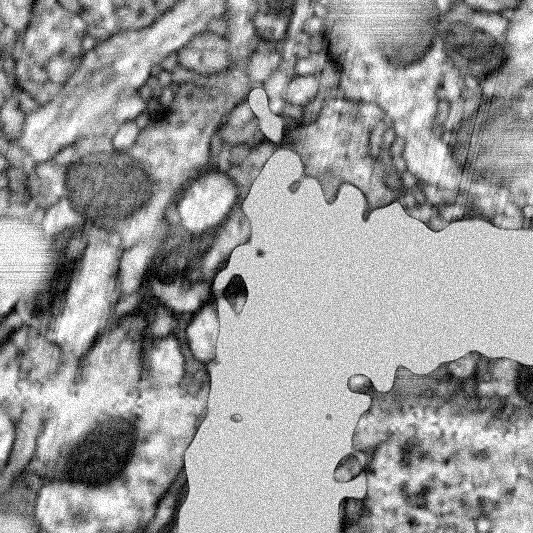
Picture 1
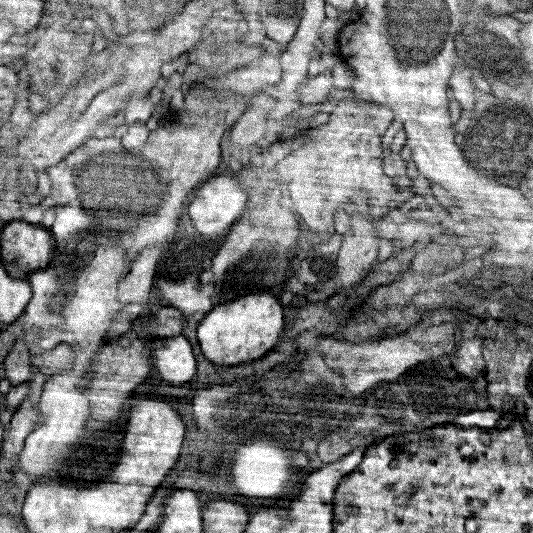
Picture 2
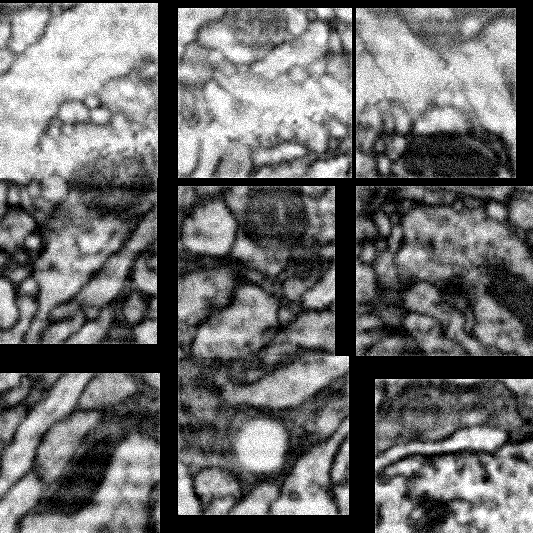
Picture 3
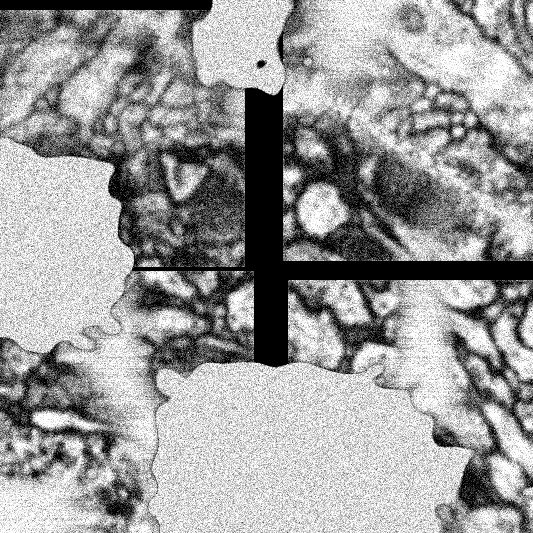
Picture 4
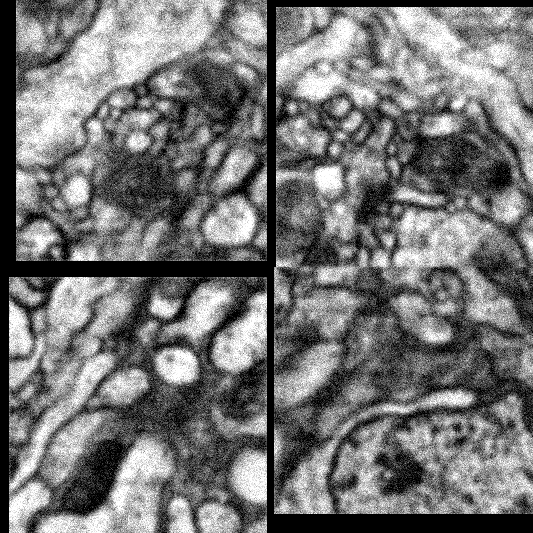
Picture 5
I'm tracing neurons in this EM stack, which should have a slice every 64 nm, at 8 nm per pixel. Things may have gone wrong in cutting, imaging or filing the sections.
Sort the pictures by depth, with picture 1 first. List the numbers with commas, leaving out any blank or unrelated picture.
1, 2, 4, 3, 5

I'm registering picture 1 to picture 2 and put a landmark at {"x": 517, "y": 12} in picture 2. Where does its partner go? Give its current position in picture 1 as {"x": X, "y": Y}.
{"x": 506, "y": 11}

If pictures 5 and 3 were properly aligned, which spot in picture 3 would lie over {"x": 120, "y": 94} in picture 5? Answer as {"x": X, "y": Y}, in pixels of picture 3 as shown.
{"x": 71, "y": 109}

